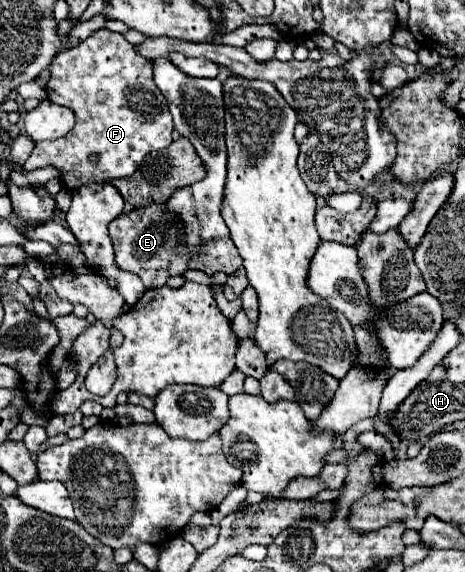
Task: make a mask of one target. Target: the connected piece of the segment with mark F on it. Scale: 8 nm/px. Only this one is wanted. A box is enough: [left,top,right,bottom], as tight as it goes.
[22,28,172,190]

